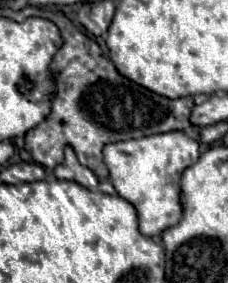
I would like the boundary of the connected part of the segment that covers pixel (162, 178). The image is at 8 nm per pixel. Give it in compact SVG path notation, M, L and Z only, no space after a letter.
M180 130L152 134L138 140L114 142L104 148L104 162L110 170L110 182L114 184L116 192L136 208L140 232L144 236L160 234L180 222L180 178L182 172L198 160L198 156L198 142Z

